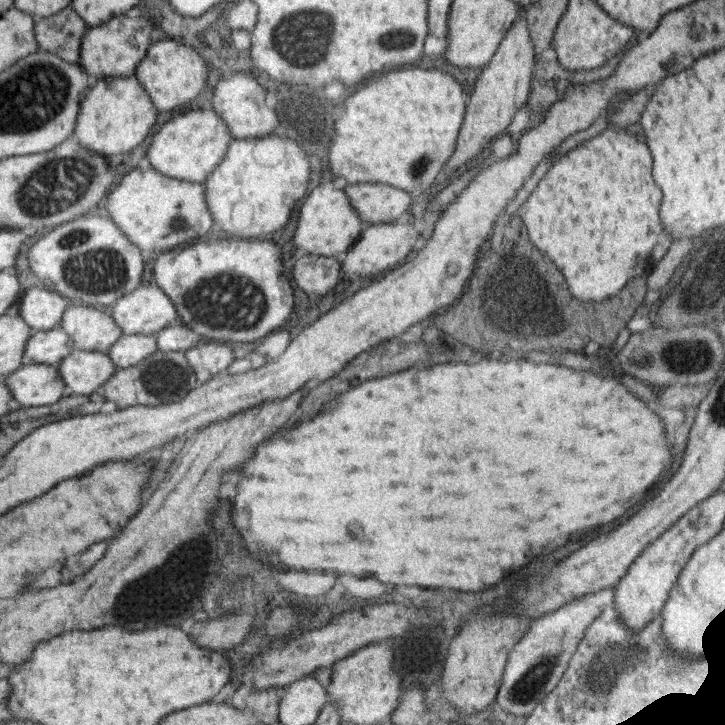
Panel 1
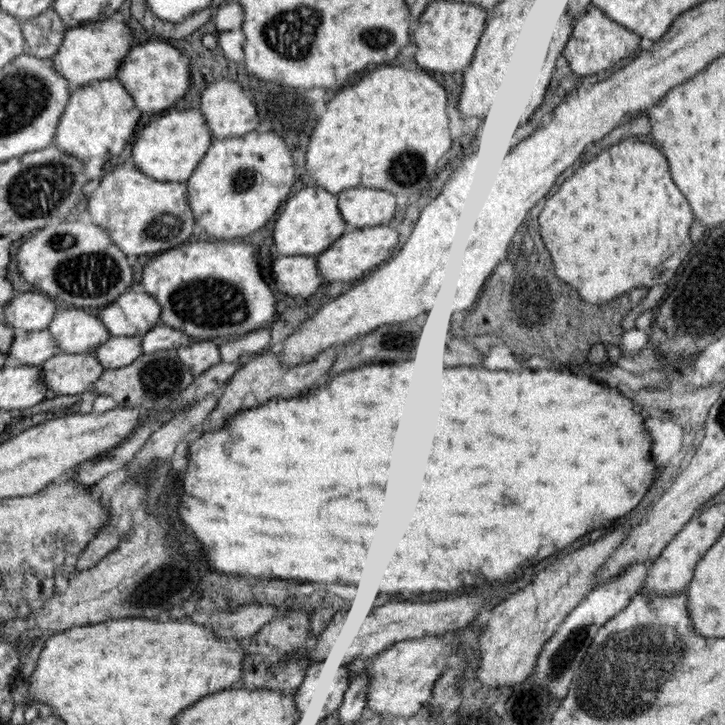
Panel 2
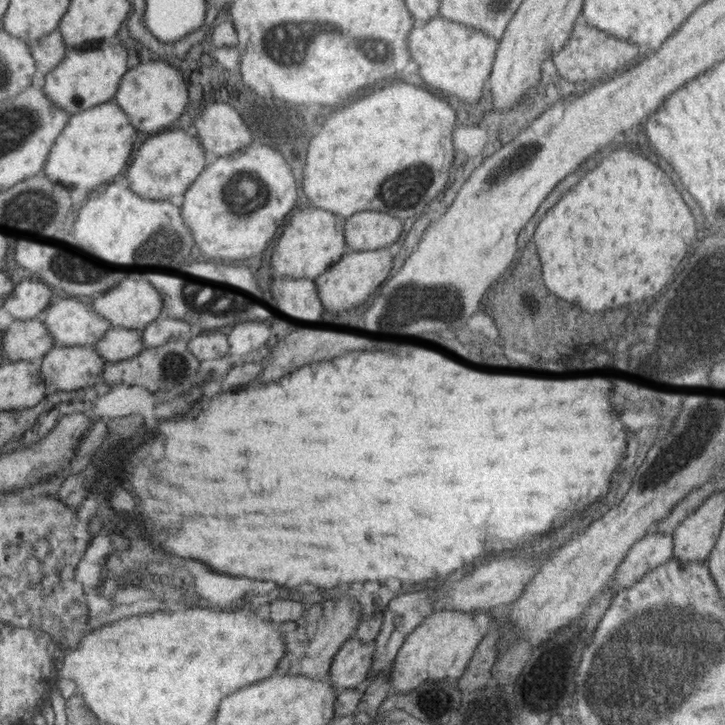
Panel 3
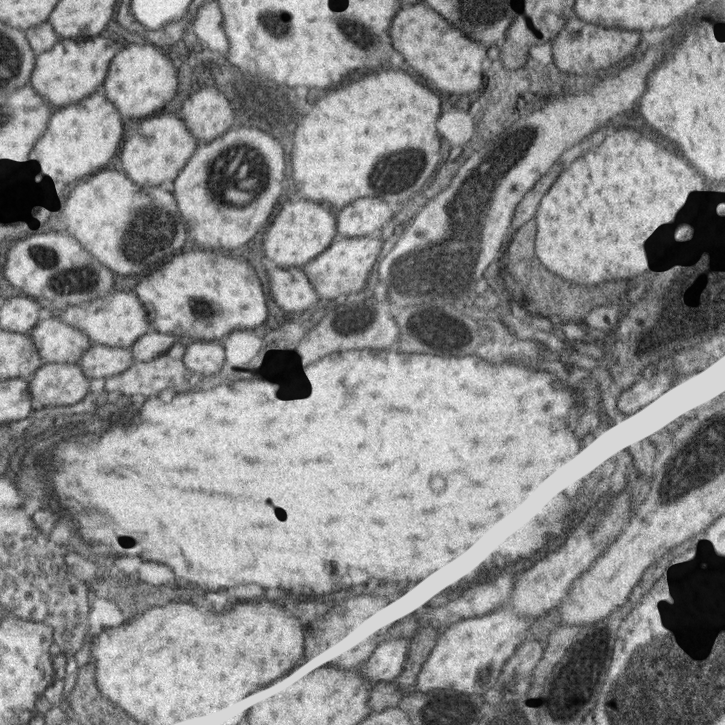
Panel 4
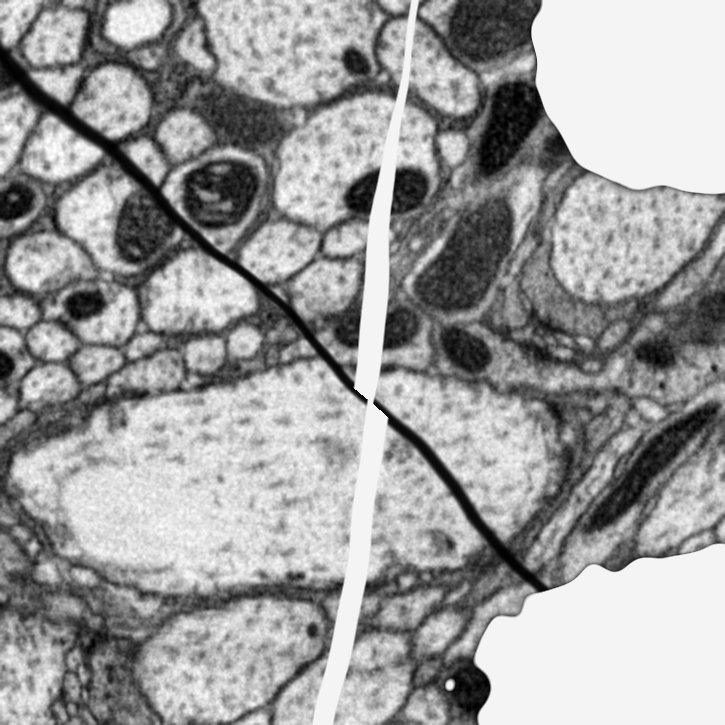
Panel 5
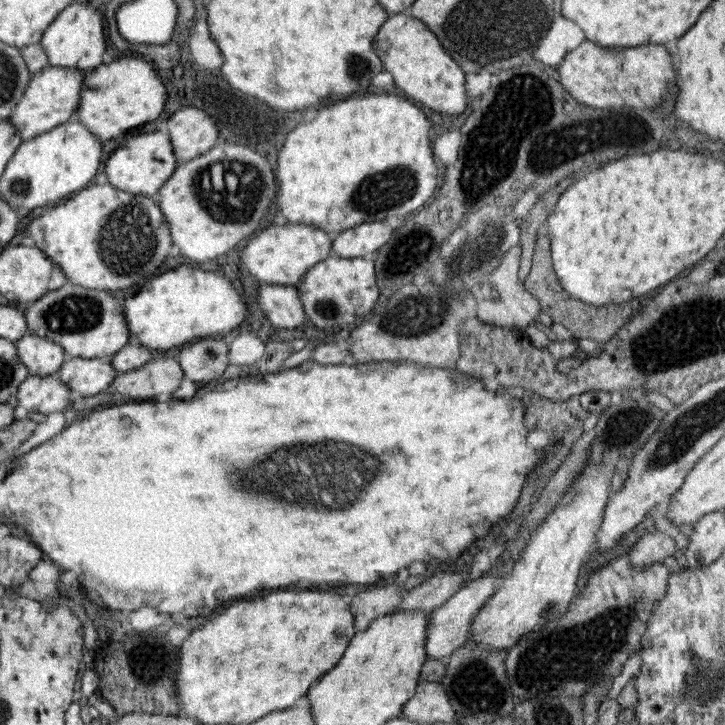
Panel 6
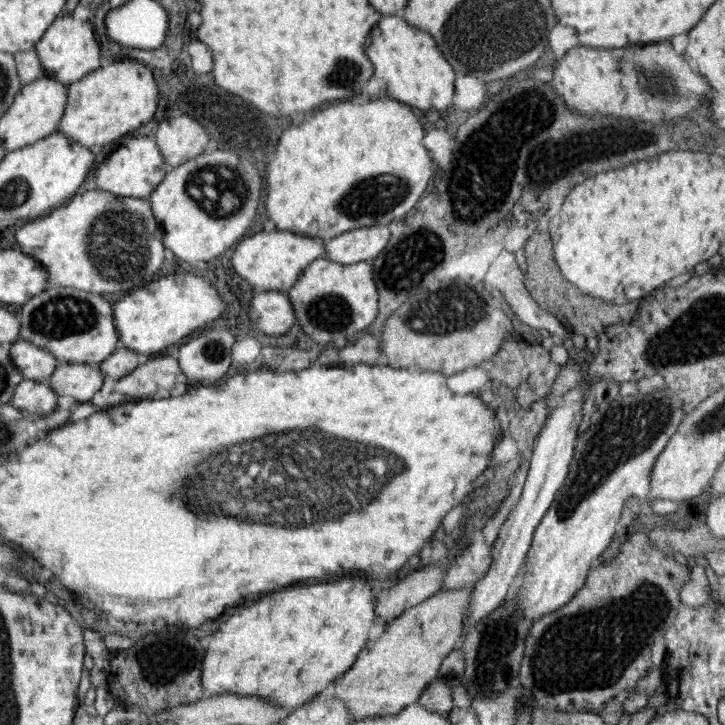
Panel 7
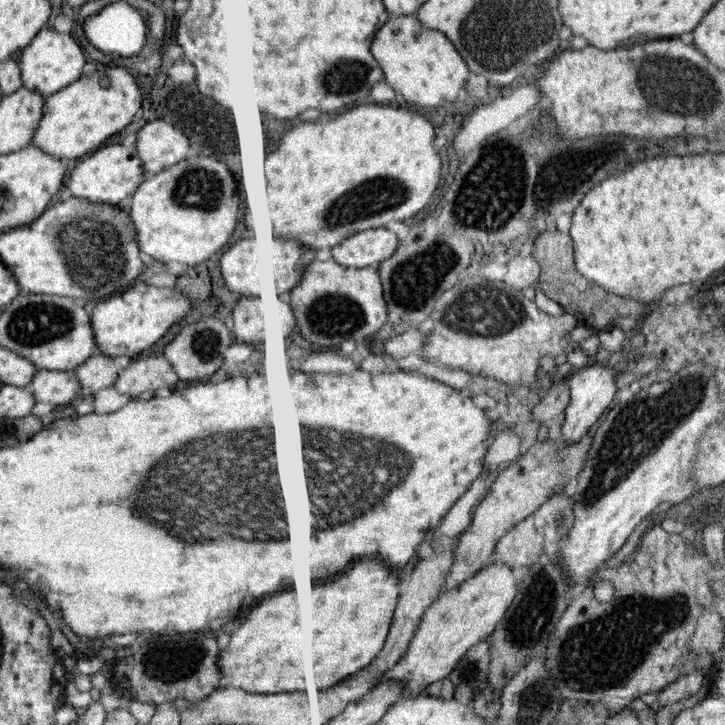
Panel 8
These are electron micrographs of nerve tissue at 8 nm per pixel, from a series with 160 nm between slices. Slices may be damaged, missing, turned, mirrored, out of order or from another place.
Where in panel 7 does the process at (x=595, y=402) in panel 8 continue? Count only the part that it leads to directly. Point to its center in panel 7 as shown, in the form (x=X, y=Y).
(x=551, y=460)

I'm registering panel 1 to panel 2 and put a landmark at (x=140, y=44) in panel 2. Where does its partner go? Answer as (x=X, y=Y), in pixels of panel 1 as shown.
(x=149, y=47)

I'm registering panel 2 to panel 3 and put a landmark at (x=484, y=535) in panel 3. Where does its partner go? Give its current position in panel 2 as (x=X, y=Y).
(x=494, y=550)

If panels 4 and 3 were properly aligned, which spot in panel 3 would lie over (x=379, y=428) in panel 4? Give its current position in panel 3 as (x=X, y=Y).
(x=385, y=423)

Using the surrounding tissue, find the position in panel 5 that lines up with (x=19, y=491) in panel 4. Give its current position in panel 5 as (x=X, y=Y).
(x=15, y=492)

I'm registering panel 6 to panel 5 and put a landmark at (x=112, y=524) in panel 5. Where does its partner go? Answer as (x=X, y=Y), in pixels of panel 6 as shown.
(x=117, y=529)

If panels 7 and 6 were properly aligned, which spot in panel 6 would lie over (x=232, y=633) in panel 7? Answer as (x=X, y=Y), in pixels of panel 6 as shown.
(x=232, y=633)

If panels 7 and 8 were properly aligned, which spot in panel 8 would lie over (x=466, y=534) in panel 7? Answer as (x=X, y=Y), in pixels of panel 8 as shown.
(x=476, y=533)

